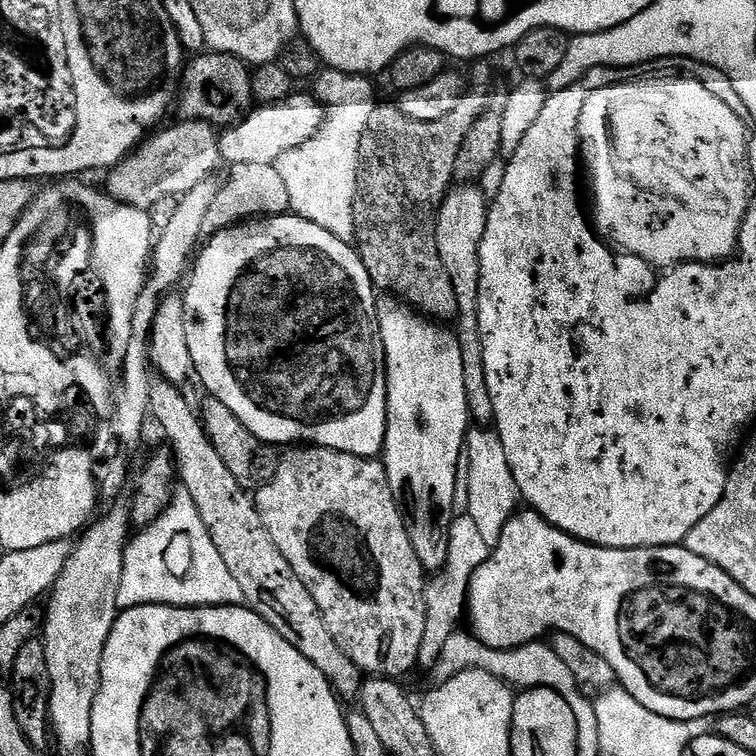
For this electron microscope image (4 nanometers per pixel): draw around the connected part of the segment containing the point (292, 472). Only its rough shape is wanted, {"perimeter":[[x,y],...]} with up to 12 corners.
{"perimeter":[[315,446],[262,526],[361,673],[417,667],[426,573],[383,459]]}

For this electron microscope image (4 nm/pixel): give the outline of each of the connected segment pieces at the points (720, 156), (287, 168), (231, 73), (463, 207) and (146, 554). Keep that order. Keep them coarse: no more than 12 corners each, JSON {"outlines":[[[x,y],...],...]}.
{"outlines":[[[702,82],[588,94],[590,220],[660,270],[737,251],[749,125]],[[325,67],[324,124],[275,162],[289,209],[354,237],[368,76]],[[204,50],[180,74],[178,112],[224,130],[253,107],[249,65]],[[449,191],[436,219],[458,298],[468,415],[493,423],[478,326],[480,247],[490,200]],[[173,492],[124,550],[117,609],[245,603]]]}

